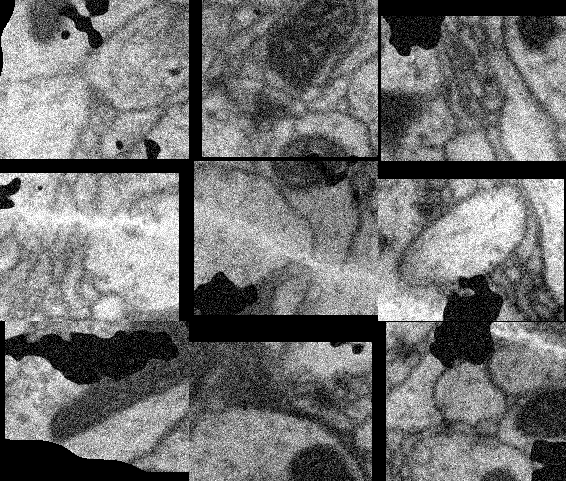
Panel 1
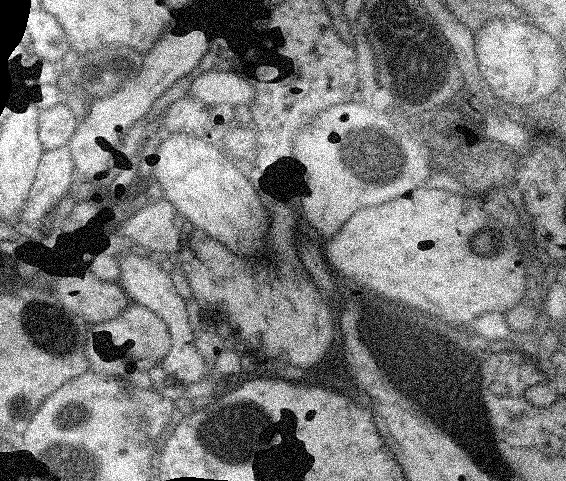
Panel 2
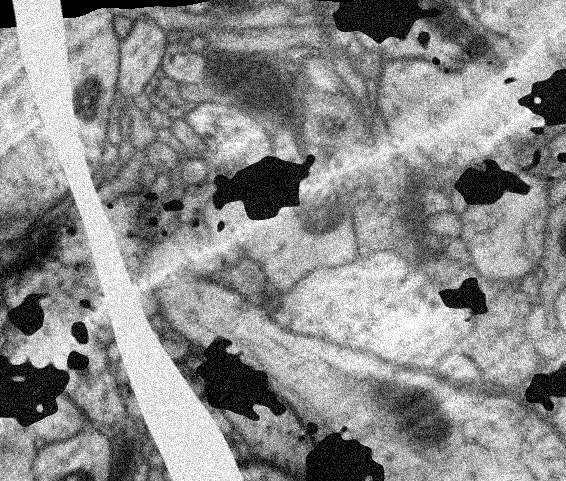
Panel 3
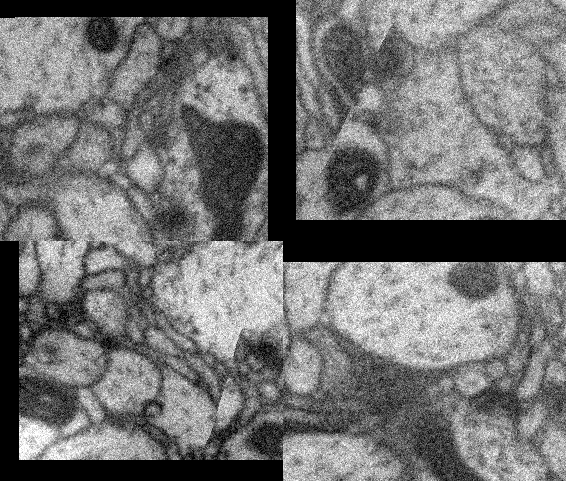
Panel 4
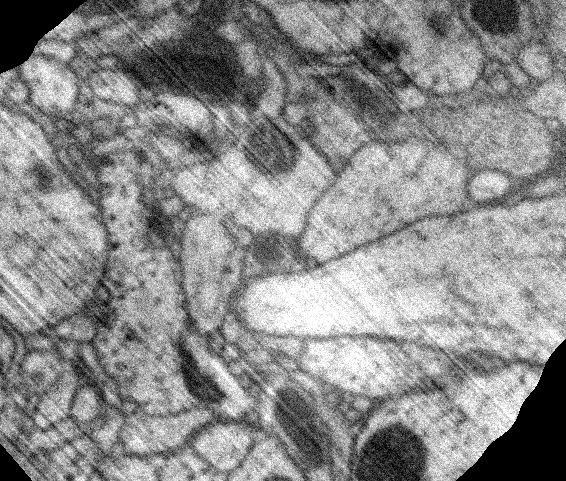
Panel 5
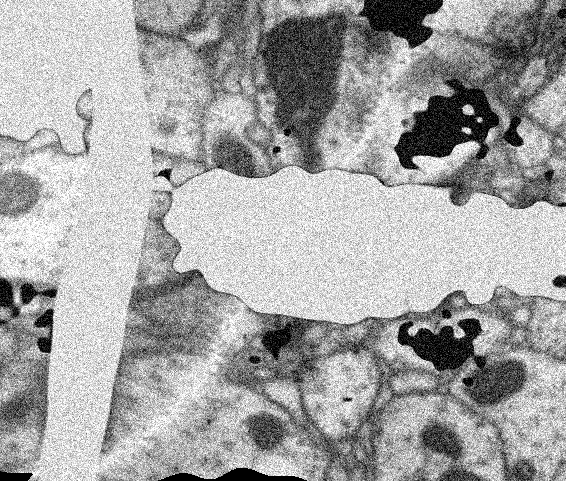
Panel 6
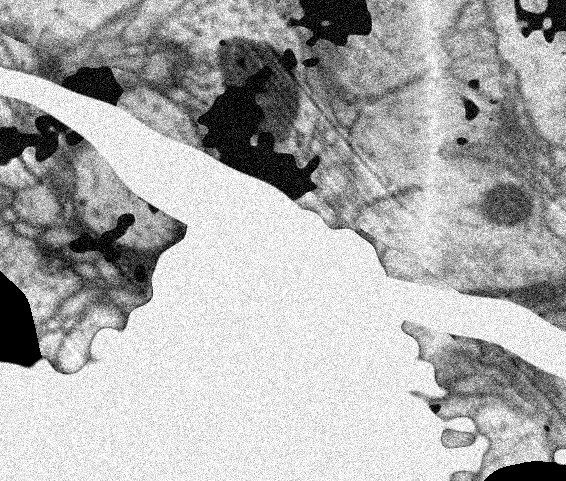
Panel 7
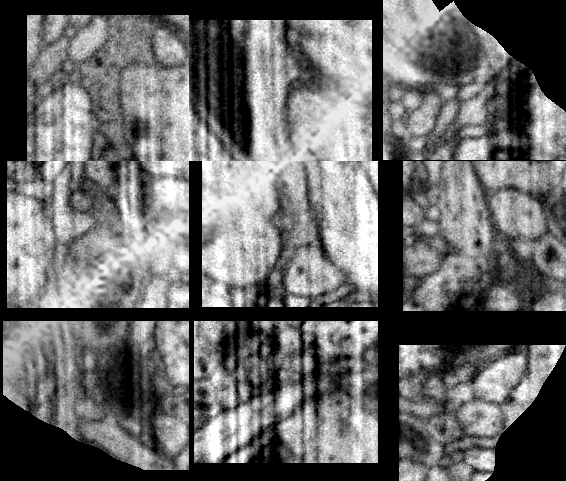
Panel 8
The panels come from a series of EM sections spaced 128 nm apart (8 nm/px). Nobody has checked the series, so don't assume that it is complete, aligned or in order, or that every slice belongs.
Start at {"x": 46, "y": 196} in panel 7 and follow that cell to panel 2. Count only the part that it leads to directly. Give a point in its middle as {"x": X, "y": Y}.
{"x": 58, "y": 125}

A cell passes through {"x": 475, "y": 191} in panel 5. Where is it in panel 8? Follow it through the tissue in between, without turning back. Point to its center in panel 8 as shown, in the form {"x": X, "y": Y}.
{"x": 168, "y": 48}

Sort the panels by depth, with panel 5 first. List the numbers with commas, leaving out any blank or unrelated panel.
5, 3, 8, 2, 1, 4, 6, 7

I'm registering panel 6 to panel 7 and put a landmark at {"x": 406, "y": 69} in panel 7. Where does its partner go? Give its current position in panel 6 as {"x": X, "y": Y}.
{"x": 152, "y": 26}

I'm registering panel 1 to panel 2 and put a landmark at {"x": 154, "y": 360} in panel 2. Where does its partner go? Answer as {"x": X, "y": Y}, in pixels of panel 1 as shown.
{"x": 445, "y": 413}

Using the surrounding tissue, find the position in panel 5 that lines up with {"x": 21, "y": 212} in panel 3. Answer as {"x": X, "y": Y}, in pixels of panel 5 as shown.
{"x": 70, "y": 283}

